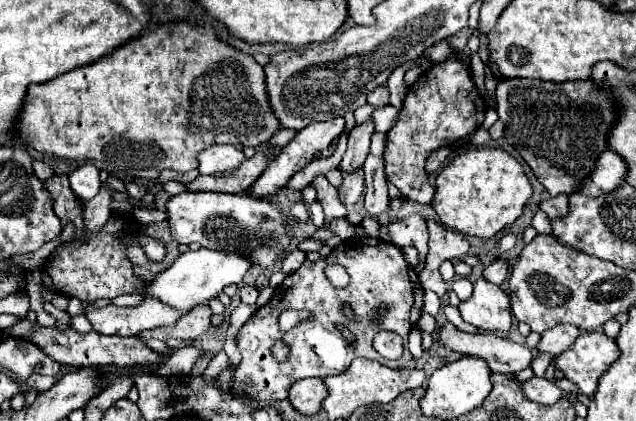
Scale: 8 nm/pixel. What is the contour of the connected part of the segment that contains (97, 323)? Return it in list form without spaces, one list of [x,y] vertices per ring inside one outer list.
[[[146,299],[136,307],[116,307],[116,305],[96,307],[90,301],[82,301],[82,309],[84,317],[90,321],[94,331],[120,337],[132,337],[144,329],[170,325],[182,315],[180,311],[156,299]]]

